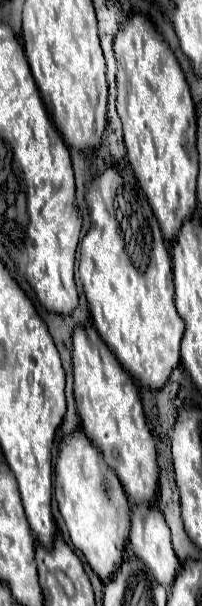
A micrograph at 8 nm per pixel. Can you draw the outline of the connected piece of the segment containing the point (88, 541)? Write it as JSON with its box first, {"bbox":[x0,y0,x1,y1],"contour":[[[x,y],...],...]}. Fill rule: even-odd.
{"bbox":[55,429,131,581],"contour":[[[77,429],[61,441],[55,465],[55,499],[67,523],[73,545],[85,555],[93,571],[107,581],[123,561],[123,547],[129,539],[131,509],[117,473],[101,459],[101,451]]]}

